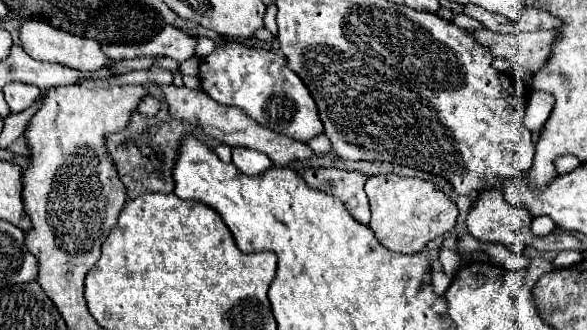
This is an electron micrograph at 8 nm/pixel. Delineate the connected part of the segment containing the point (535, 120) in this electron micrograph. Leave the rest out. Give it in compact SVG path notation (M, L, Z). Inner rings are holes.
M532 93L526 115L524 115L524 125L528 131L540 131L546 125L546 119L550 117L550 111L554 107L554 97L548 93Z

